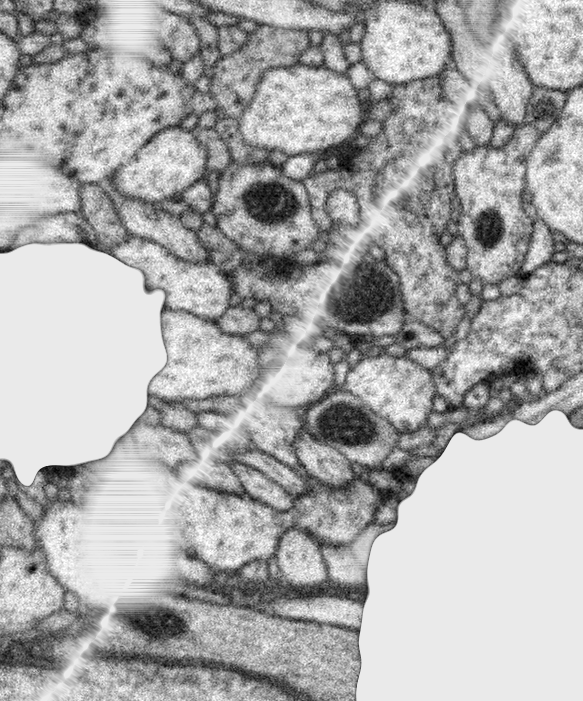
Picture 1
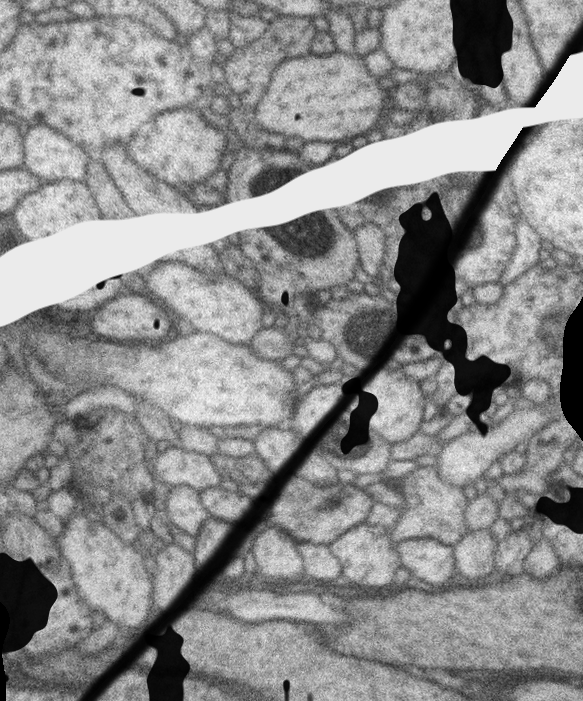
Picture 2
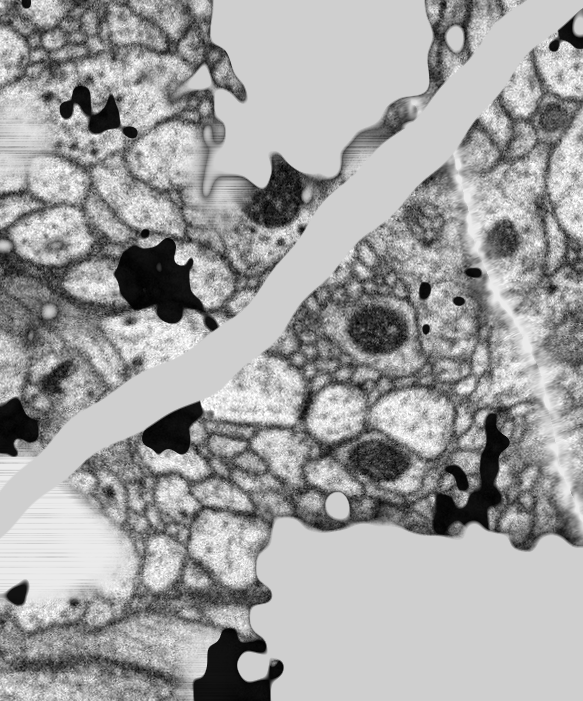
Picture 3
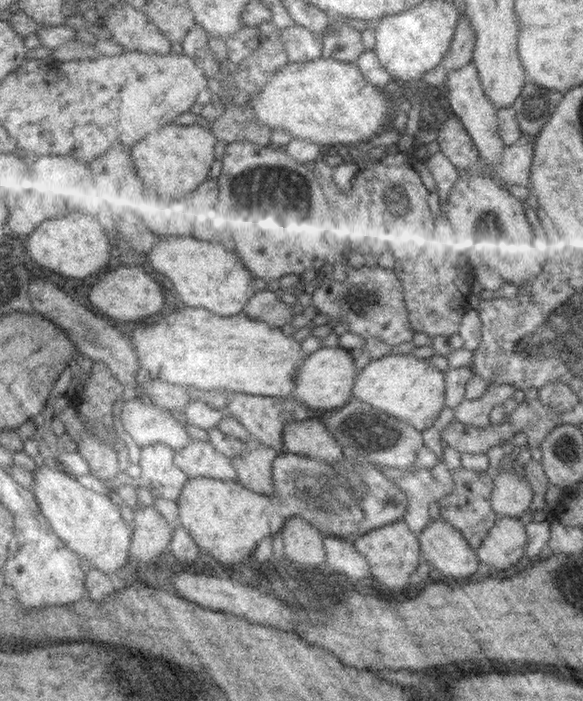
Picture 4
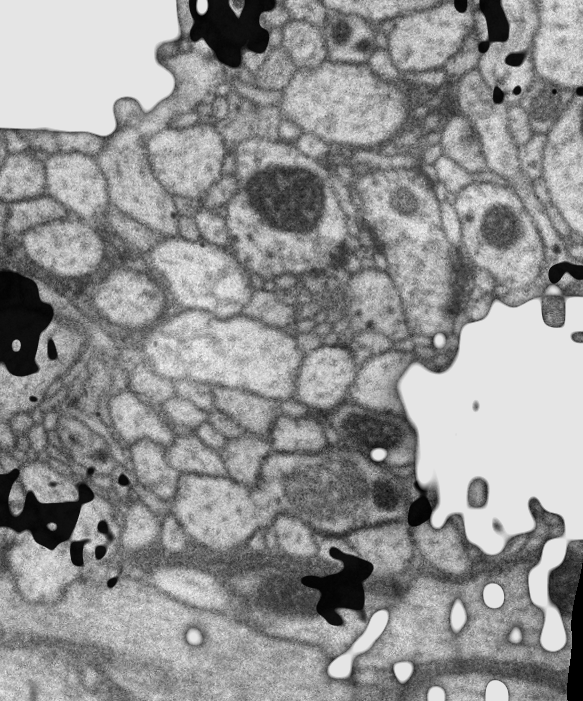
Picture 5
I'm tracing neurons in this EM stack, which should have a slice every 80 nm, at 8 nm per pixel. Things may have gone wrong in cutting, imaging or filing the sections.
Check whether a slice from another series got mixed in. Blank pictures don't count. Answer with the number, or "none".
none

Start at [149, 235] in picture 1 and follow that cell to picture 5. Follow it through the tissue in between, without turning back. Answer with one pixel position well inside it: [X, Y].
[132, 188]

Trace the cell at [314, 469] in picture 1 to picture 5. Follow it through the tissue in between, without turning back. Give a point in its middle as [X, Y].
[303, 434]

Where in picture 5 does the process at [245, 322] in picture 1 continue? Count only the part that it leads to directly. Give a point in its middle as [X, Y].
[266, 306]

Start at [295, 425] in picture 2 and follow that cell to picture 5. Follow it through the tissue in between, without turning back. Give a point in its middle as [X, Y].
[325, 374]

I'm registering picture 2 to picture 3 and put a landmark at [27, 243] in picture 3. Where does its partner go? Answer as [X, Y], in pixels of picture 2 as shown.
[37, 225]

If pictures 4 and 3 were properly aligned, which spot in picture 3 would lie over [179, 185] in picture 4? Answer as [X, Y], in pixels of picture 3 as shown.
[180, 181]

